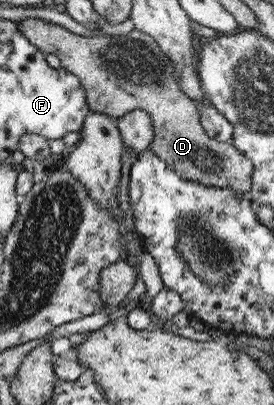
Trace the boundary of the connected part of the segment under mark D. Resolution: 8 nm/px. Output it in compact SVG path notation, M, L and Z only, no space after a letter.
M26 18L17 21L16 25L20 34L22 34L29 41L29 44L35 46L35 48L39 48L40 52L44 56L47 54L56 54L57 58L59 59L61 68L65 69L71 74L74 74L76 78L79 79L80 85L84 90L89 112L100 113L113 118L119 118L123 116L123 114L131 112L131 110L143 110L144 112L147 112L147 114L149 114L149 120L151 120L151 128L153 128L153 141L151 141L151 149L149 149L149 152L153 152L153 154L155 154L159 160L163 160L165 164L181 179L185 181L192 181L198 183L199 185L204 185L205 187L225 187L227 189L231 189L231 191L235 191L235 193L241 193L243 196L246 196L249 193L251 187L251 163L249 160L247 160L247 158L245 158L245 156L243 156L243 154L239 153L232 146L232 144L217 142L215 140L209 139L209 137L205 135L203 128L200 126L200 112L197 104L192 102L191 99L187 98L179 88L177 71L179 66L176 66L176 64L173 64L167 58L167 55L158 47L158 44L151 38L151 36L147 36L146 34L133 29L130 33L121 36L105 34L103 37L87 37L74 34L73 32L70 32L69 30L57 24L38 18Z

